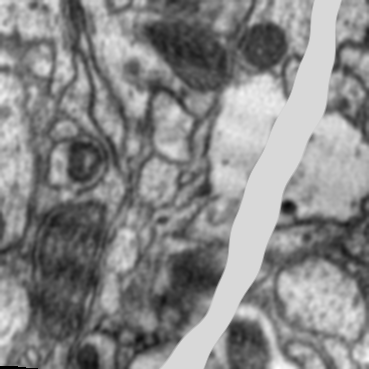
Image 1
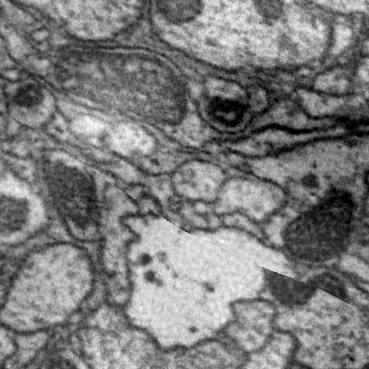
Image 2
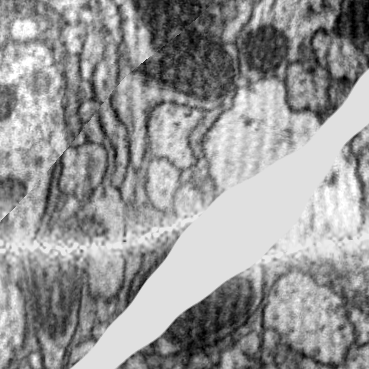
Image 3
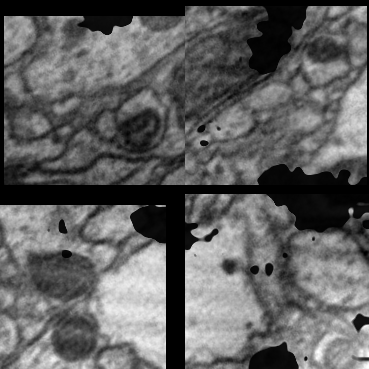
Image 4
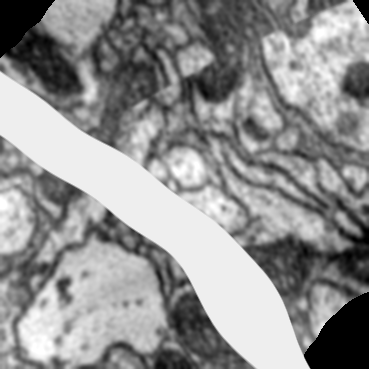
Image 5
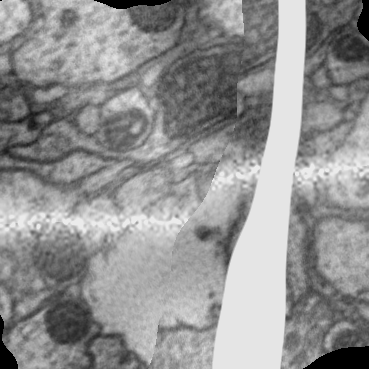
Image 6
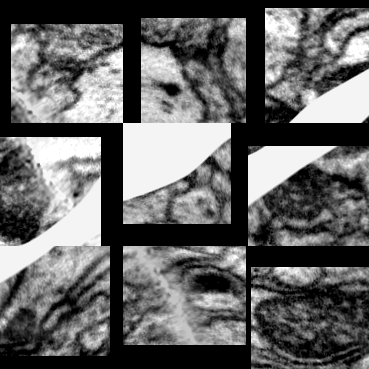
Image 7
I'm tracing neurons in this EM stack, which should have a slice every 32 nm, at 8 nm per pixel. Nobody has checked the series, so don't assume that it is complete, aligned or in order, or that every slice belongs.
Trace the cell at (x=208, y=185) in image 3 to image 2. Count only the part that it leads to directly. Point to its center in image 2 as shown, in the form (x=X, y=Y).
(x=191, y=219)

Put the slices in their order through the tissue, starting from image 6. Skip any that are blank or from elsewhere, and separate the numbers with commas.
6, 4, 1, 2, 7, 5, 3

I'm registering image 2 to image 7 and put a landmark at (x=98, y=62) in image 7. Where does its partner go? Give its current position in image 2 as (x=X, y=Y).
(x=199, y=335)

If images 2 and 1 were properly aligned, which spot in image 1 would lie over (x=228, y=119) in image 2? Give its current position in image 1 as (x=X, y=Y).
(x=91, y=159)

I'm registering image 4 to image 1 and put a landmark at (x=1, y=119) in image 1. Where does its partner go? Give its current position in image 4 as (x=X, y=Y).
(x=74, y=71)

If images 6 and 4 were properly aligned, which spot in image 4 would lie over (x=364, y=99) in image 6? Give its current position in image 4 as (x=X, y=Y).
(x=343, y=97)

